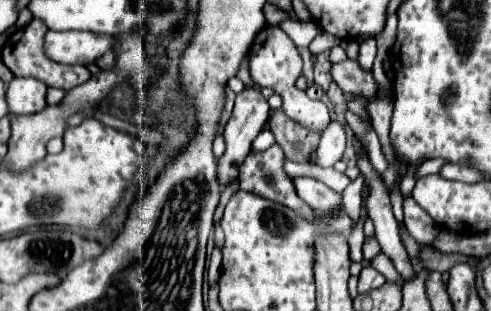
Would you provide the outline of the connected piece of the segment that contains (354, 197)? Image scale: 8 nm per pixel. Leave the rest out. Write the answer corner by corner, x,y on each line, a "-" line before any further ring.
360,173
360,175
352,181
342,193
343,205
353,219
351,232
355,229
359,219
362,201
361,190
363,188
364,181
365,176

